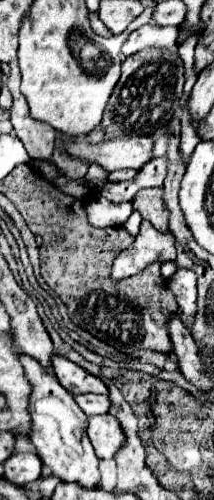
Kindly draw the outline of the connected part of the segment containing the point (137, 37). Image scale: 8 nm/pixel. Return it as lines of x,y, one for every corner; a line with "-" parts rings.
151,22
129,34
125,44
121,46
121,54
127,58
145,48
161,48
161,50
171,50
171,53
178,54
177,36
179,36
179,28
175,26
159,28
157,24

